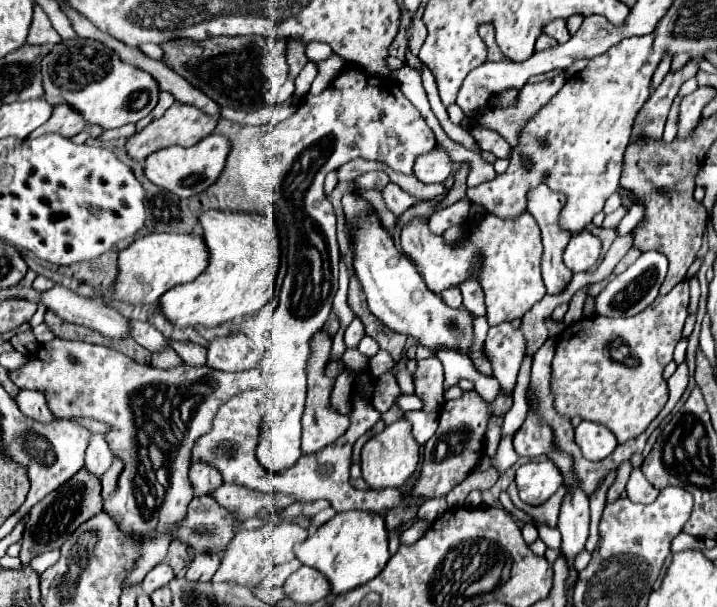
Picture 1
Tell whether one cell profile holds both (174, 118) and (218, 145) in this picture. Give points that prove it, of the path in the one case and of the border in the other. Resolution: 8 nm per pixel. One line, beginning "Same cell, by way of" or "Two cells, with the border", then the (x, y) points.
Two cells, with the border (142, 162), (146, 161), (150, 154), (168, 146), (195, 146), (200, 140), (213, 133)

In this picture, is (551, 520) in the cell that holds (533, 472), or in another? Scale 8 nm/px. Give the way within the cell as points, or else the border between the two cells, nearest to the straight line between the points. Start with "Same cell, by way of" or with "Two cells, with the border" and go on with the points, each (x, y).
Two cells, with the border (524, 502), (532, 506), (539, 506), (546, 502), (546, 500), (549, 500), (550, 496), (553, 496), (558, 491), (558, 488), (560, 488)

